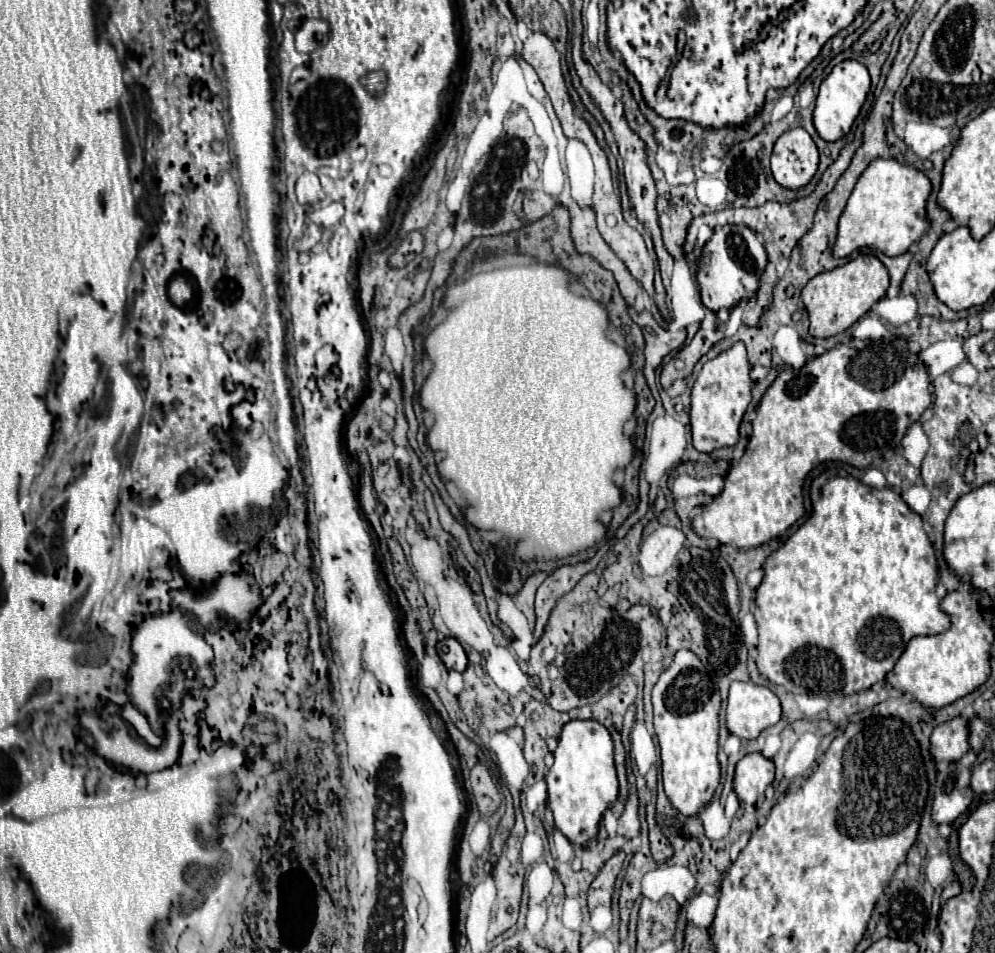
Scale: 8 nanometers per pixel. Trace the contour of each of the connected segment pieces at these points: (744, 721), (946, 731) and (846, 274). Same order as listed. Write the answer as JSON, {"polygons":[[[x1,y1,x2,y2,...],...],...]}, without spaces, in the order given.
{"polygons":[[[732,682,726,708,726,726,740,738,756,738,764,728,774,726,782,716,778,696,754,682]],[[956,716,938,724,930,736,932,742,932,756,936,762,940,760,960,760,970,750,970,718]],[[858,254,844,266,814,276,802,290,802,302,810,316,810,334,814,338,830,338,848,330,886,294,890,286,886,266,872,254]]]}

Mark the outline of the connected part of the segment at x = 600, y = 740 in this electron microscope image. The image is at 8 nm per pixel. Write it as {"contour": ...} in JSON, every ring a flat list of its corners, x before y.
{"contour":[[580,720,580,722,568,722,558,738,558,748,554,750,554,764,546,774,546,784,548,784,548,808,554,814,554,824,556,828,574,844,584,846,590,840,598,836,602,816,608,808,614,806,618,800,618,776,616,776,616,766,614,766,614,742,608,730,600,726,600,722,592,720]]}

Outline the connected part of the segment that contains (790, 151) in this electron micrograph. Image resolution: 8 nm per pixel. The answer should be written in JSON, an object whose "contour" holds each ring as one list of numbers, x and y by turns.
{"contour":[[804,128,786,130,774,144,772,174,786,190,798,190,810,184,820,164,820,154]]}

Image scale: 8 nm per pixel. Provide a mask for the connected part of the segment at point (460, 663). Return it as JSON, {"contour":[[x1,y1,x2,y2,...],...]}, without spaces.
{"contour":[[444,638,438,642,438,654,444,662,444,666,448,670,456,670,456,672,464,672,468,666,468,658,464,648,460,646,460,642,456,638]]}

